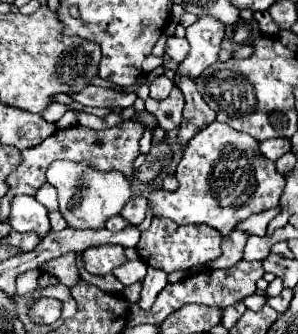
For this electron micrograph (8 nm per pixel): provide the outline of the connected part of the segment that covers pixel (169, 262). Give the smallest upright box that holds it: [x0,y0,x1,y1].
[136,217,222,273]

